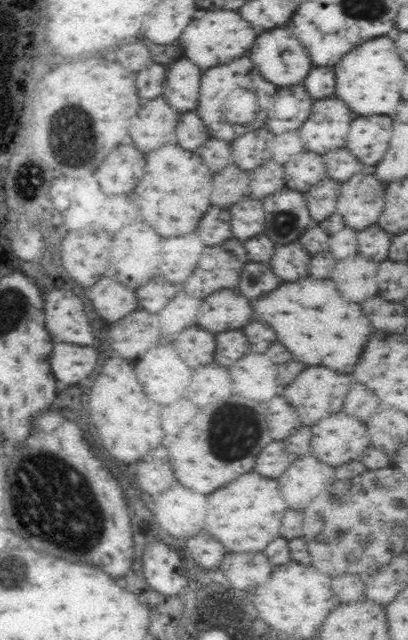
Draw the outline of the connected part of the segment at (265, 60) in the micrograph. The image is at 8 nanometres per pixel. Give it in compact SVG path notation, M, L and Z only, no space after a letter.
M289 27L269 29L256 37L247 53L261 77L275 85L293 85L311 67L303 45Z

